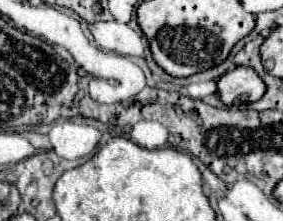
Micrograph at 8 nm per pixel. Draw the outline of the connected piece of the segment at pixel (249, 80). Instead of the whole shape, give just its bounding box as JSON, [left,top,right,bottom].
[216,66,264,106]

